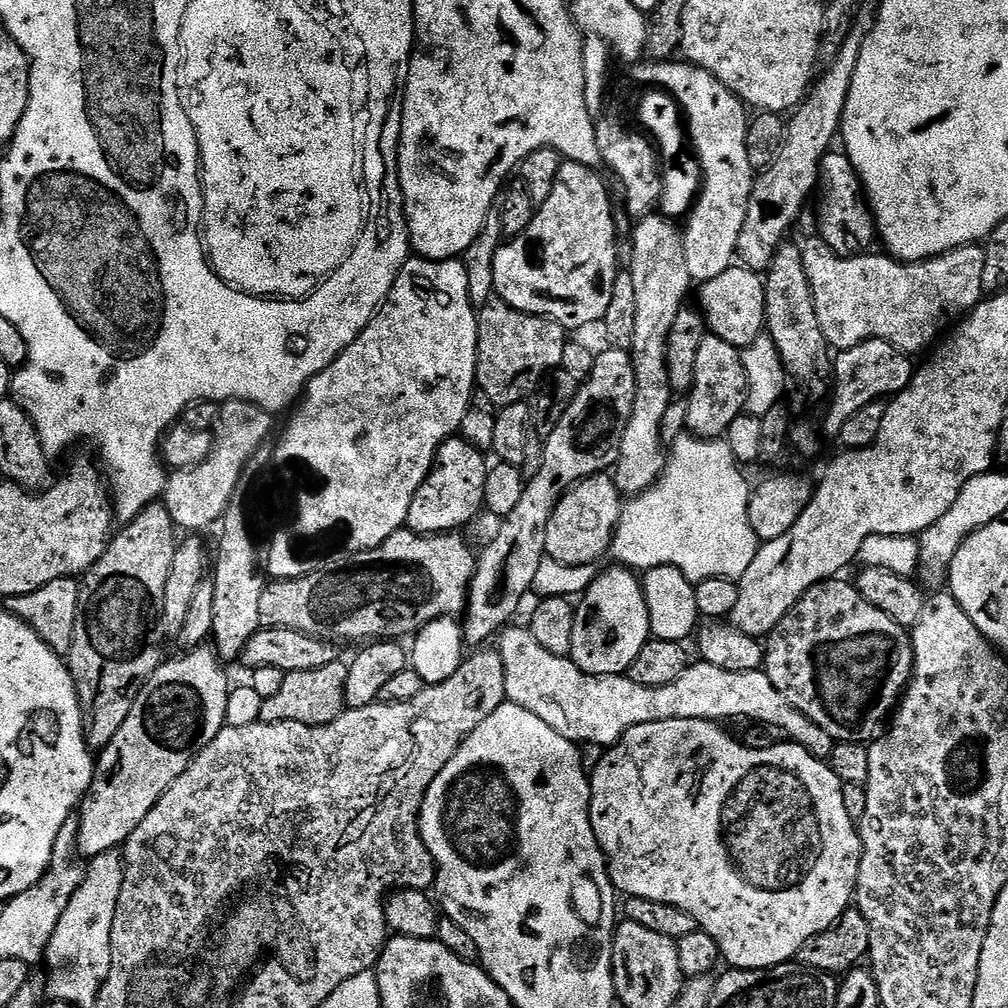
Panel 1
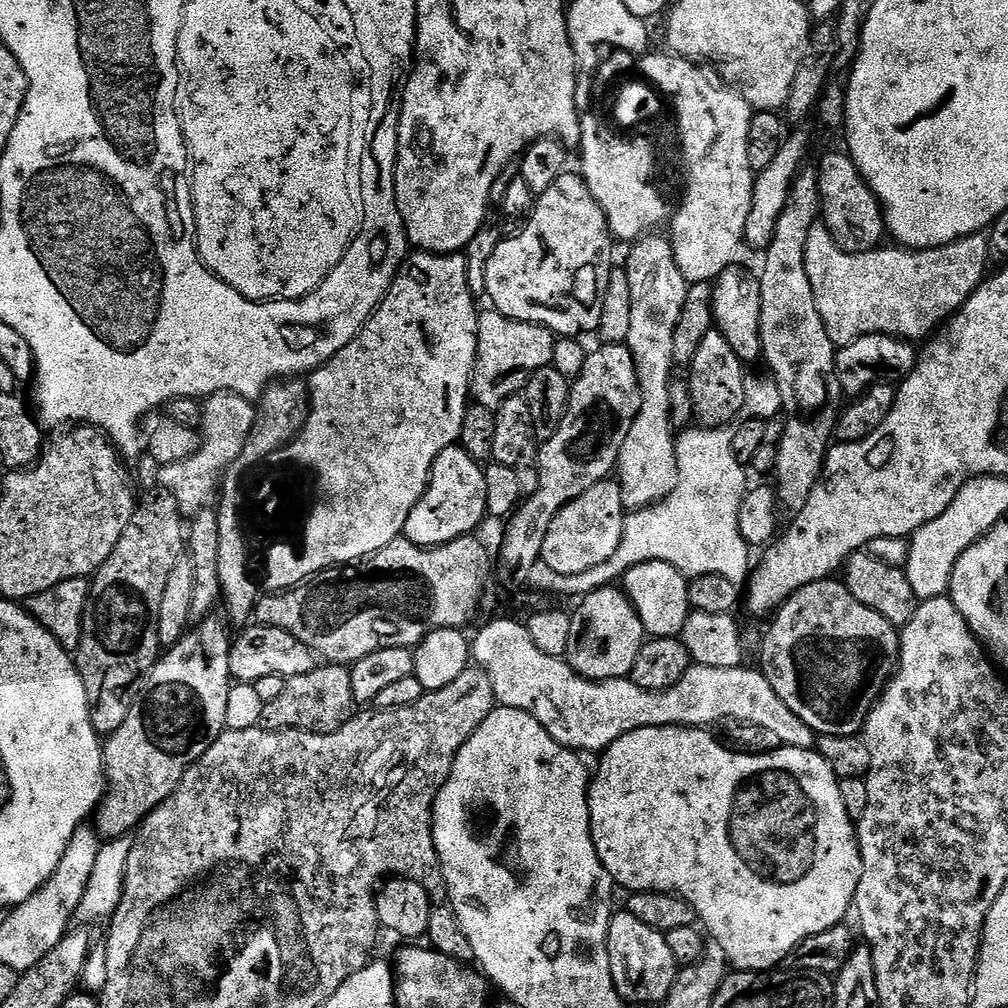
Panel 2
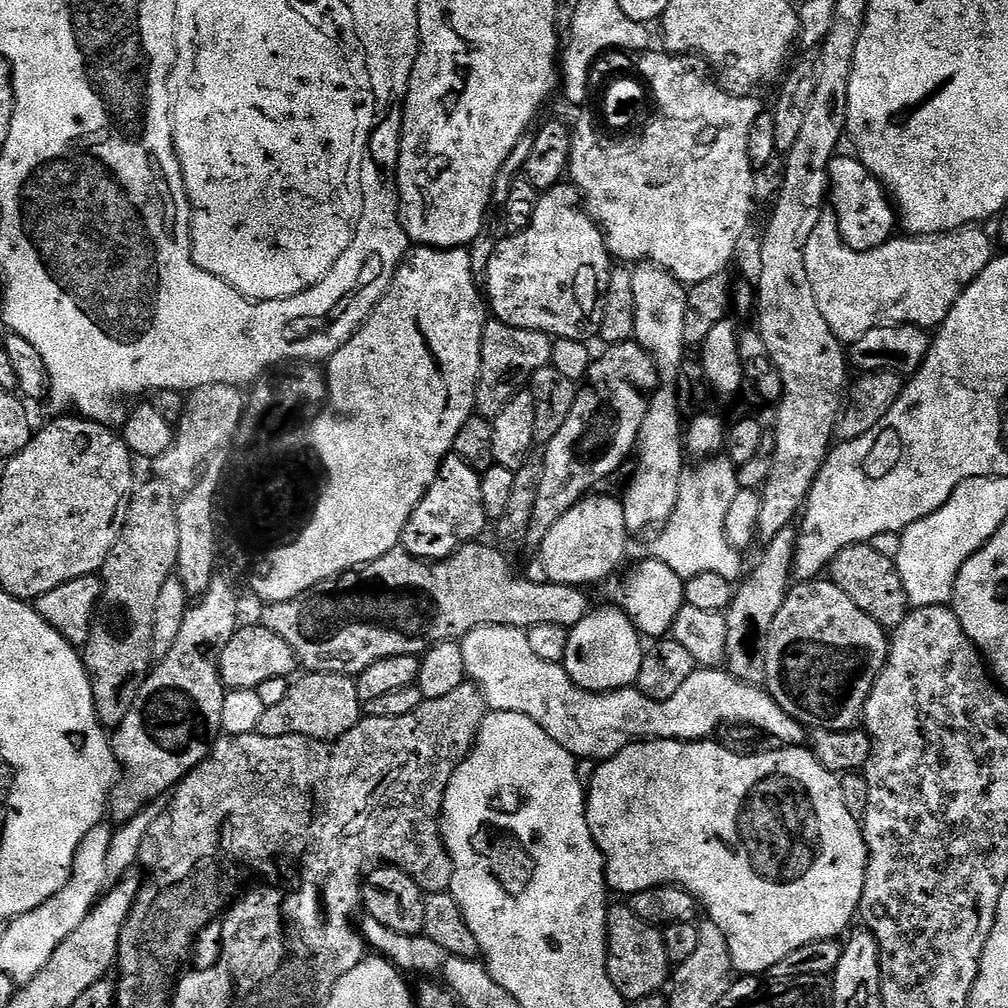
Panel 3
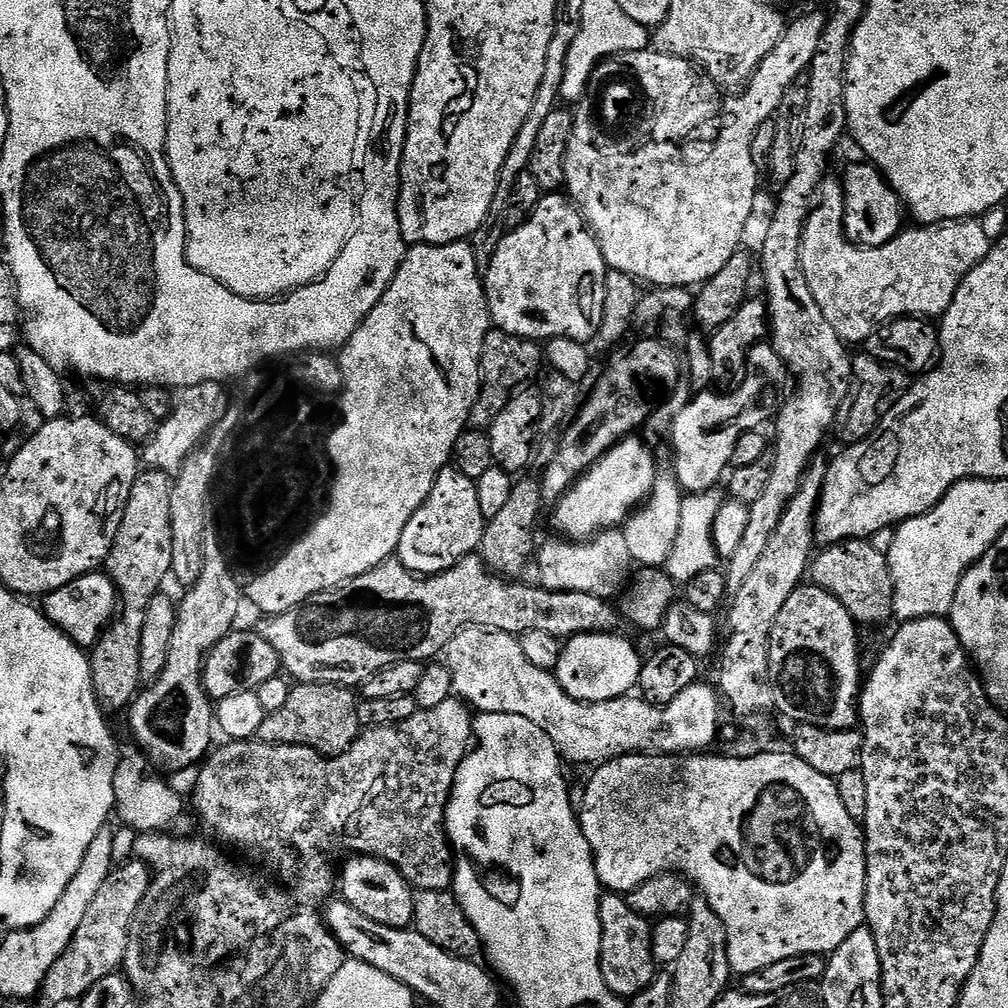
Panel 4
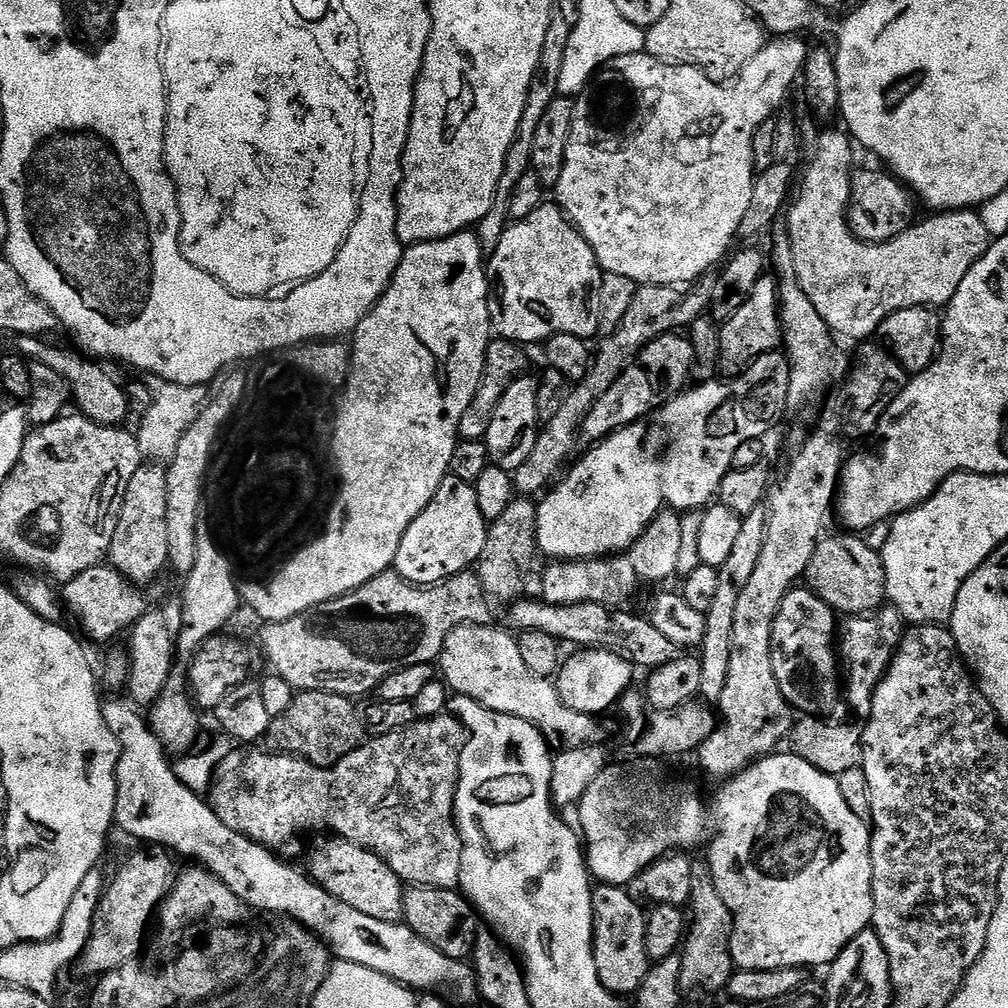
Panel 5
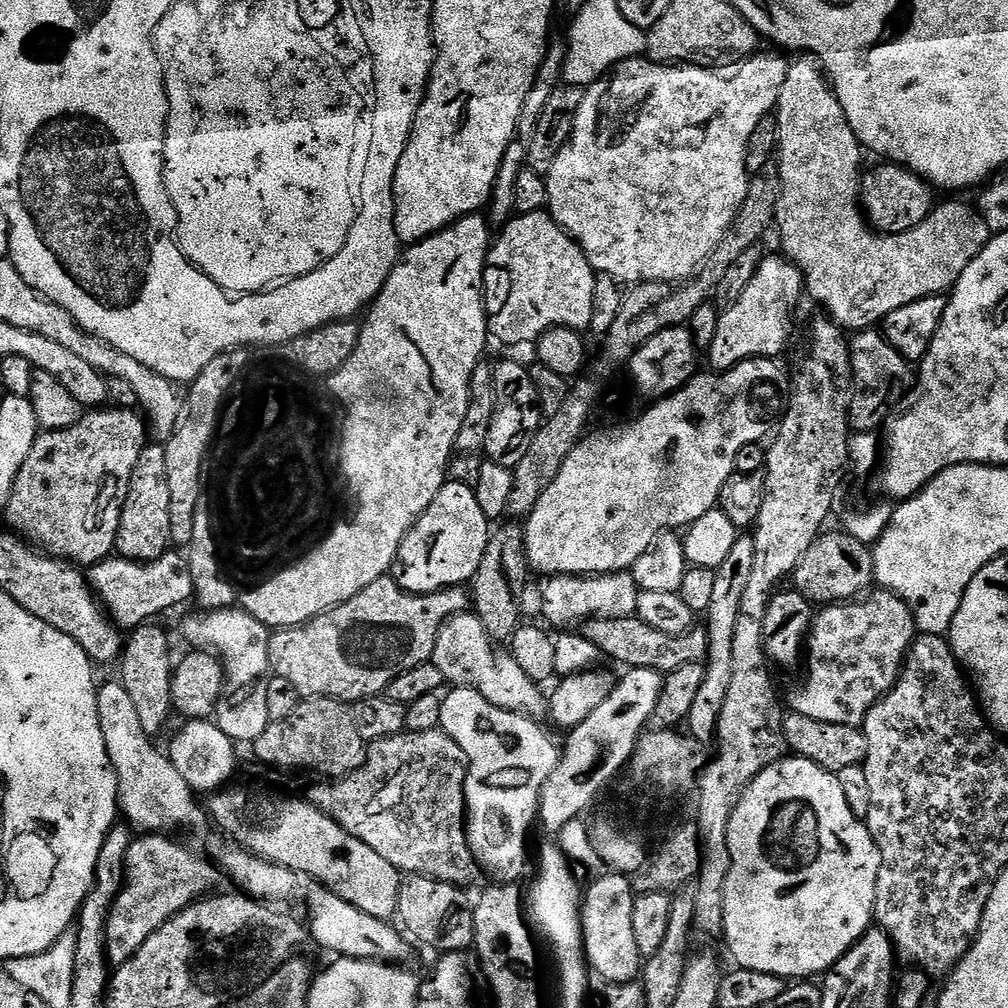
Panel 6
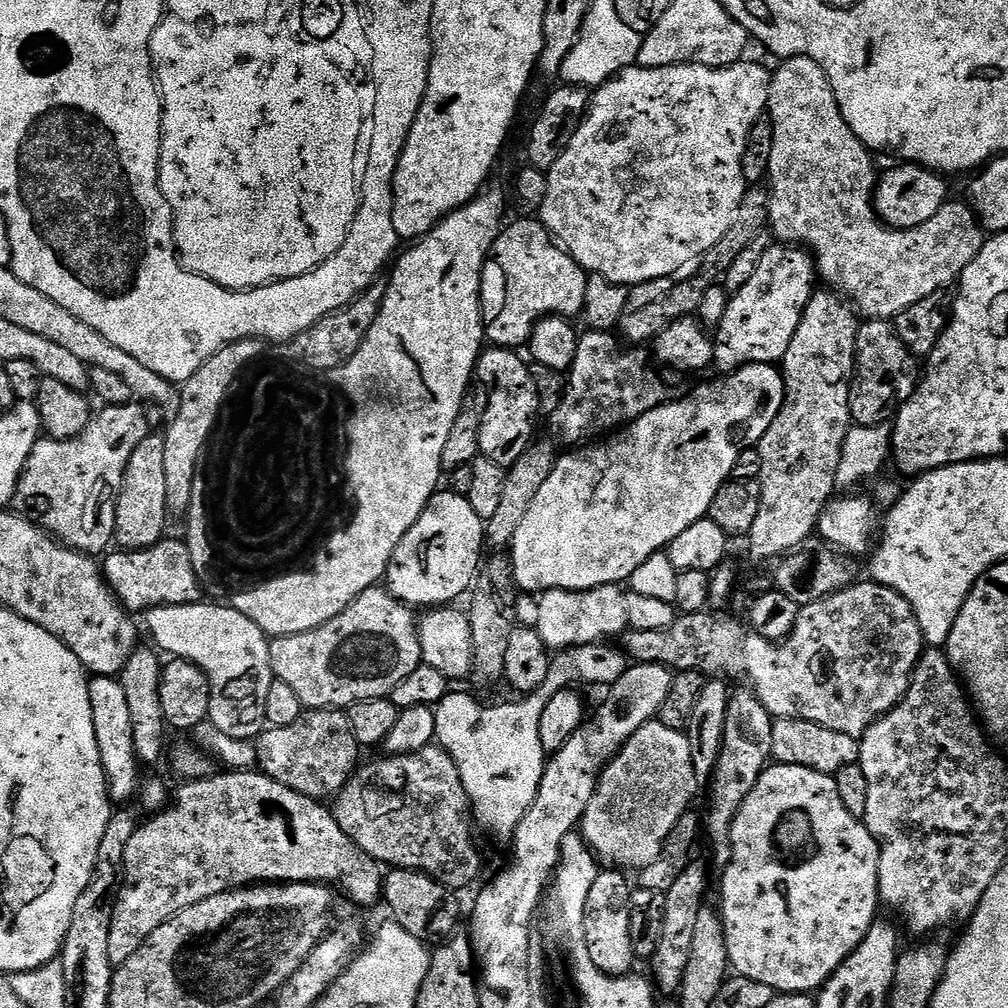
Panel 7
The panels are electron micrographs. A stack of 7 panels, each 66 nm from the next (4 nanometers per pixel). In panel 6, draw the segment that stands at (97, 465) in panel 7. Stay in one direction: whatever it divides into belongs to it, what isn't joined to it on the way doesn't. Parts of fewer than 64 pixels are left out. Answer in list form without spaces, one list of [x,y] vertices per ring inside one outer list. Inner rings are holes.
[[[108,406],[103,410],[89,411],[81,417],[76,425],[72,425],[69,428],[41,431],[40,435],[36,437],[36,441],[26,458],[26,462],[22,462],[22,470],[18,470],[18,474],[16,475],[14,490],[10,494],[10,502],[8,503],[7,527],[15,532],[17,536],[27,540],[29,544],[43,550],[47,555],[67,560],[77,566],[91,566],[113,555],[122,506],[126,502],[127,488],[130,486],[131,472],[136,467],[139,455],[142,454],[149,436],[150,432],[146,427],[145,417],[139,411],[117,408],[115,406]]]

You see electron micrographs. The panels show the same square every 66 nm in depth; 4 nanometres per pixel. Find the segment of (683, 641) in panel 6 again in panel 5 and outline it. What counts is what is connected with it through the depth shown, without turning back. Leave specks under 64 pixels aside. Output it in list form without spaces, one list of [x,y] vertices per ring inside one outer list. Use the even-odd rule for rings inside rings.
[[[521,598],[516,601],[515,604],[511,605],[507,609],[508,620],[513,624],[511,627],[513,629],[519,630],[520,632],[541,632],[542,634],[550,634],[555,638],[555,640],[563,642],[565,645],[576,644],[577,649],[583,650],[586,648],[605,648],[611,652],[616,652],[620,656],[625,656],[637,669],[644,668],[643,670],[651,670],[657,668],[658,666],[666,666],[666,662],[670,662],[676,655],[678,655],[678,649],[674,642],[670,642],[670,638],[665,638],[660,631],[653,626],[651,619],[647,615],[644,616],[635,616],[632,612],[624,612],[628,610],[621,610],[620,608],[607,608],[605,604],[598,604],[596,602],[582,602],[581,604],[567,604],[566,606],[558,606],[557,604],[545,604],[543,599],[540,598]]]

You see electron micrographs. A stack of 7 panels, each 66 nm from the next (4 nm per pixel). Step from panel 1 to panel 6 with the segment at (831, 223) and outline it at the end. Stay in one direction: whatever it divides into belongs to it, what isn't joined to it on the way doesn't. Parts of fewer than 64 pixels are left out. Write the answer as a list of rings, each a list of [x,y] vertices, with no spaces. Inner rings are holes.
[[[880,162],[877,168],[863,173],[860,178],[860,207],[864,219],[877,233],[897,236],[906,230],[914,230],[931,214],[934,207],[932,200],[934,188],[929,181],[914,174],[903,164]]]

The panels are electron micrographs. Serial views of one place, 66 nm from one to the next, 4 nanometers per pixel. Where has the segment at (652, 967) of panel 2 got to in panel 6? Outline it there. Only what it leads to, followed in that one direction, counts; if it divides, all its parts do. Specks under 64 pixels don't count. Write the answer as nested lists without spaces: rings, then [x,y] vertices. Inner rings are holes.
[[[609,871],[608,876],[600,876],[592,885],[587,885],[580,905],[580,921],[584,930],[584,953],[588,958],[591,971],[605,980],[605,985],[630,984],[641,979],[645,956],[638,948],[637,936],[634,934],[634,902],[637,893],[632,890],[631,879],[623,872]]]

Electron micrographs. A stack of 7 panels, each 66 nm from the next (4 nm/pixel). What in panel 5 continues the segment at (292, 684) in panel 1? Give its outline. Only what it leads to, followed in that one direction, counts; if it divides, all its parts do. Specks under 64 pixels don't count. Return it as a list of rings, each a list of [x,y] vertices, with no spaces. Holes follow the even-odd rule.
[[[297,692],[289,708],[282,715],[271,717],[266,744],[268,742],[267,747],[273,752],[279,752],[285,756],[298,756],[301,760],[308,760],[320,768],[333,768],[342,758],[346,758],[346,754],[360,747],[365,736],[358,722],[356,705],[349,697],[329,692]]]

